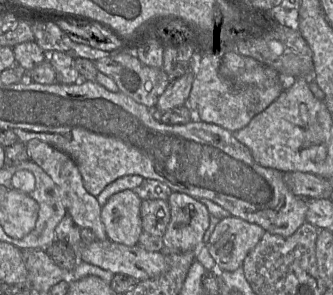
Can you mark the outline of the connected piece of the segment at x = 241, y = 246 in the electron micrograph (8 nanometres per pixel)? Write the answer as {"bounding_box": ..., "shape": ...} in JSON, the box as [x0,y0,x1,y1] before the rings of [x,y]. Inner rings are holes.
{"bounding_box":[207,217,264,272],"shape":[[[238,217],[220,219],[207,243],[217,269],[233,272],[241,267],[264,233],[259,225]]]}

